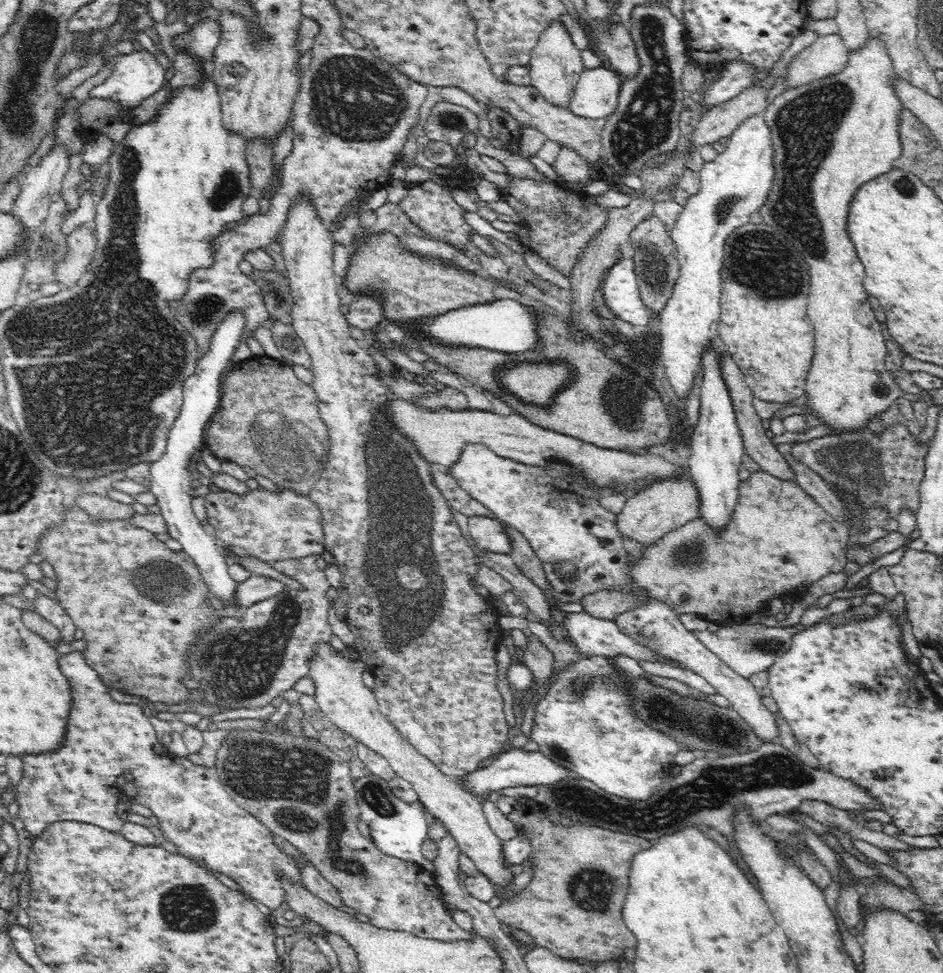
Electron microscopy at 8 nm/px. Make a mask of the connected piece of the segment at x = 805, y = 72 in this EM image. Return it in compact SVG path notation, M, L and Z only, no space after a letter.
M819 36L786 66L786 88L796 88L842 72L850 54L840 36Z

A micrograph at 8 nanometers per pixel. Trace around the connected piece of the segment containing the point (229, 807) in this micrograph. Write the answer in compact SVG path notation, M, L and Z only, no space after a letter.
M82 652L63 655L60 658L60 670L72 686L72 710L67 720L65 739L61 746L53 751L20 755L24 772L22 780L16 786L17 804L19 818L26 830L38 837L54 822L76 820L115 833L120 832L125 821L118 816L121 806L118 794L122 790L117 787L117 777L124 772L130 772L137 789L133 800L145 807L146 804L150 804L154 816L160 820L160 830L166 834L165 837L172 844L190 850L190 856L186 857L196 864L197 860L204 860L206 866L210 866L212 870L220 870L232 880L236 880L252 898L260 900L264 906L271 910L278 908L285 901L284 880L302 882L297 859L284 853L282 848L274 843L270 829L228 796L228 791L220 784L216 772L196 765L188 758L166 753L156 754L153 748L160 742L160 738L156 735L149 718L144 715L142 706L118 703L114 700L108 693L109 686L85 661Z

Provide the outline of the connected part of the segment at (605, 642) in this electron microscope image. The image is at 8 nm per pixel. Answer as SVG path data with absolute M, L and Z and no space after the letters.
M565 613L563 618L563 624L568 631L569 639L574 642L580 655L602 655L605 657L614 657L618 655L629 656L634 660L649 660L652 662L665 662L670 665L685 668L683 664L667 658L667 656L661 656L655 650L650 650L644 647L644 645L634 641L630 636L620 631L620 628L614 621L604 620L596 618L588 613Z

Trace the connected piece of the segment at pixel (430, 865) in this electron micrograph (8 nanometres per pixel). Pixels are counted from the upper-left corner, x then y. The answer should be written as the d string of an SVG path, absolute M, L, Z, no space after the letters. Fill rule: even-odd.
M370 774L368 778L358 778L354 782L356 792L358 792L358 806L360 806L360 819L368 824L372 830L371 839L384 854L411 862L425 869L429 874L435 876L436 865L434 861L422 856L422 844L428 838L429 820L424 810L418 805L412 806L402 802L392 794L388 784L383 779Z

